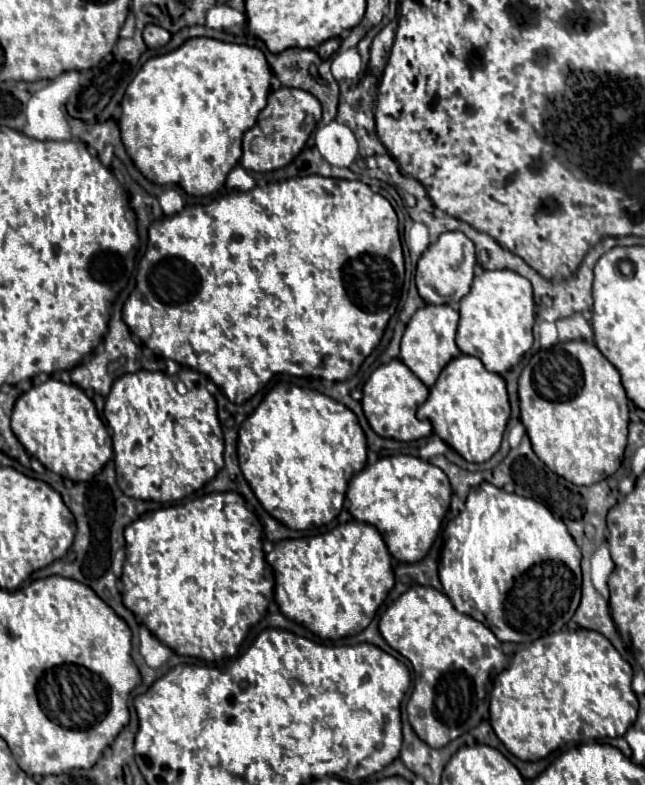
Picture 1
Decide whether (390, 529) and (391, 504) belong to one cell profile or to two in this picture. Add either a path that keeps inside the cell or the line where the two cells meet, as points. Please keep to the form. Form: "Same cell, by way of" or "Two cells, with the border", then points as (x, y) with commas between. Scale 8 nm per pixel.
Same cell, by way of (389, 517)

